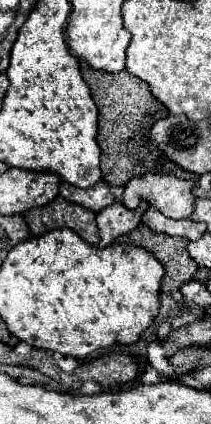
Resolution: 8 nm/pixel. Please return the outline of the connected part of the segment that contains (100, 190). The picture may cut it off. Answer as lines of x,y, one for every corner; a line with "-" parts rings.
62,182
60,184
60,196
70,200
70,202
76,202
92,212
100,212
104,206
110,206
116,202
116,196
112,194
110,190
110,184
108,182
98,182
90,188
76,188
68,182

